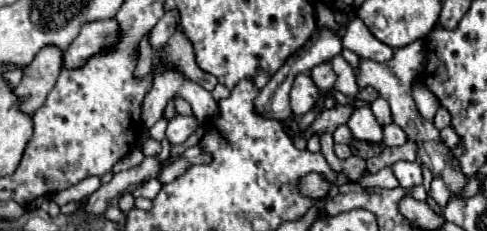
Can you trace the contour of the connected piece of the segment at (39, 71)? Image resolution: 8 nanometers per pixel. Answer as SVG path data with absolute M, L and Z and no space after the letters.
M46 45L30 65L24 69L24 77L16 87L16 95L20 95L20 107L34 115L34 111L44 103L48 91L52 91L60 69L62 69L64 51L56 45Z

